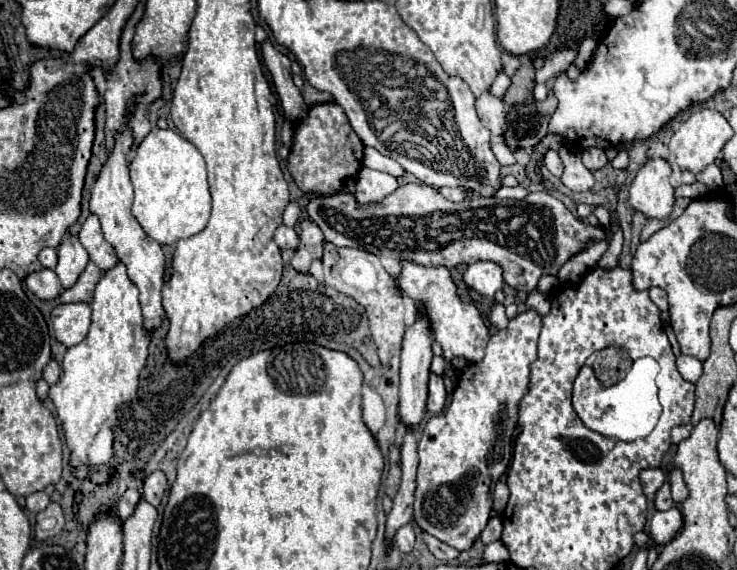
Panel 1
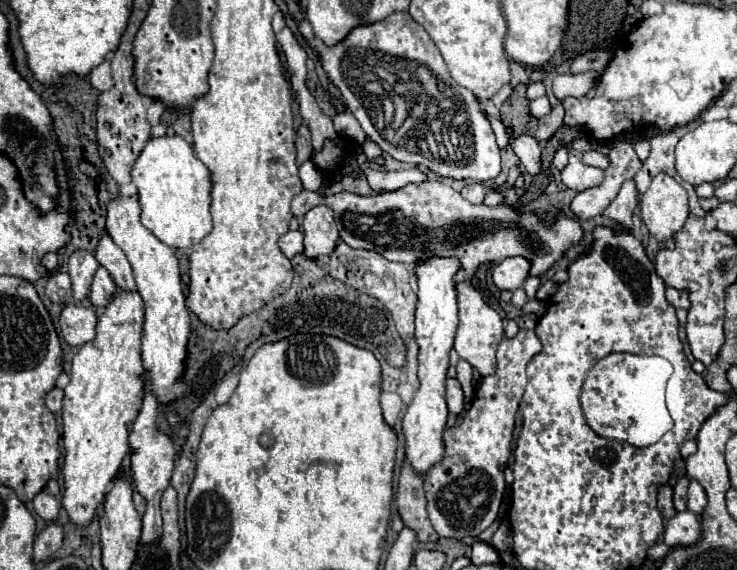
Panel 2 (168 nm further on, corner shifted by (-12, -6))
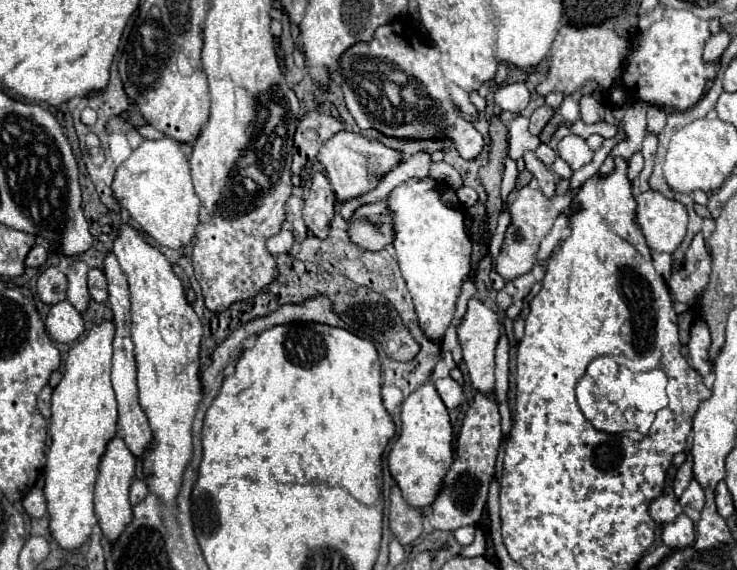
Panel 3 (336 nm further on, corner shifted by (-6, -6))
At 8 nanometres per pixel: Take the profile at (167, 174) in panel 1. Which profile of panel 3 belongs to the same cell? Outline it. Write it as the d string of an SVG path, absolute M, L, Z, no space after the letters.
M162 137L158 141L144 141L124 163L120 163L112 189L130 217L160 245L178 249L192 243L200 201L192 187L190 163L176 139Z

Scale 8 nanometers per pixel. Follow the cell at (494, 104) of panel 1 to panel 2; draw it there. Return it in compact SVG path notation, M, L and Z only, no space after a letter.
M520 135L520 137L510 137L510 145L514 153L518 155L520 163L530 175L538 175L542 171L542 161L540 161L540 145L534 137Z

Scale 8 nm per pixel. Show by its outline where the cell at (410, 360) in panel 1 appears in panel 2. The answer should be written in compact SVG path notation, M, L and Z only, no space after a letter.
M432 257L414 265L418 277L418 307L416 307L416 341L420 347L418 379L420 389L402 417L406 437L406 461L418 475L426 475L444 457L444 427L448 407L444 399L444 383L448 371L448 355L458 327L458 299L454 275L460 271L460 261L452 257Z

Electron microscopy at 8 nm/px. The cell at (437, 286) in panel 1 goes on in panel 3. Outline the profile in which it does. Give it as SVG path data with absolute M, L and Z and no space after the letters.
M472 297L468 301L468 309L466 309L460 325L456 327L456 335L462 345L462 355L464 355L468 373L470 373L472 387L482 393L492 393L494 391L494 349L496 349L496 343L500 337L500 321L498 321L496 313L492 309L488 309L482 301Z

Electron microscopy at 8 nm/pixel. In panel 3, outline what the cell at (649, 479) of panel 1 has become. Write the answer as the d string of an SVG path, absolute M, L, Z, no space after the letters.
M660 495L650 503L648 513L658 525L672 523L676 519L676 501L670 495Z

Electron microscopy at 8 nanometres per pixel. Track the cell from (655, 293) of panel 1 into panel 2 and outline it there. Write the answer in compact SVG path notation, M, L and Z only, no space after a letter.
M666 287L666 299L670 305L674 305L676 309L682 307L682 309L688 309L690 307L690 299L688 299L688 291L680 291L680 289L674 289L674 287Z

